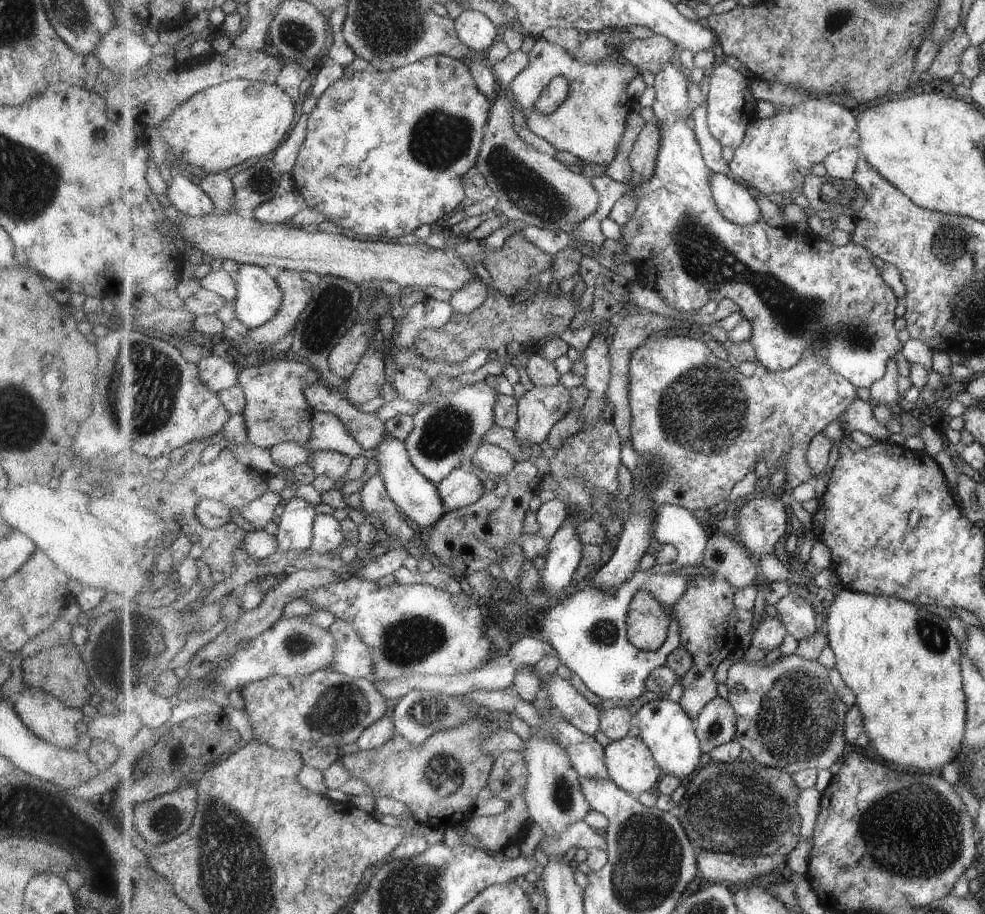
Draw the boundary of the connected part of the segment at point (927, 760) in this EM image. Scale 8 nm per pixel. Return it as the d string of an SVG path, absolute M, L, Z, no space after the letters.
M841 588L839 593L832 596L832 604L829 606L827 612L826 624L829 646L836 658L835 668L841 672L845 684L857 694L856 705L863 712L865 730L867 730L867 734L871 738L871 746L879 752L879 756L883 756L891 764L897 764L897 766L904 766L905 768L917 768L921 772L941 771L943 766L947 766L947 764L952 762L955 763L966 739L967 696L962 674L962 648L954 632L951 632L947 621L943 620L941 616L921 608L920 605L913 604L909 600L903 600L903 598L895 598L895 596L885 596L883 594L877 596L877 594Z

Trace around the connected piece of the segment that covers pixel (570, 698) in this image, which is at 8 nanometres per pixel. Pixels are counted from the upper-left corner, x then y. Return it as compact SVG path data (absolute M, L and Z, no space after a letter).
M556 672L547 680L547 700L555 706L566 720L581 728L587 736L595 736L601 731L601 710L589 702L569 680L564 680Z

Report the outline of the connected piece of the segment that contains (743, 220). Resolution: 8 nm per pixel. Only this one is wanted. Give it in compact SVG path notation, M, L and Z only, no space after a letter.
M724 174L709 176L711 192L721 212L735 224L753 226L762 222L761 208L753 191L746 185L736 182Z

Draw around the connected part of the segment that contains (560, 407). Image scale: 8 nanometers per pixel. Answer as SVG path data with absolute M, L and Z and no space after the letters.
M535 385L518 399L518 421L512 429L516 442L521 448L523 448L523 444L527 444L529 447L535 444L539 446L547 440L553 426L571 410L573 410L573 406L570 404L569 388L562 385L550 387Z

